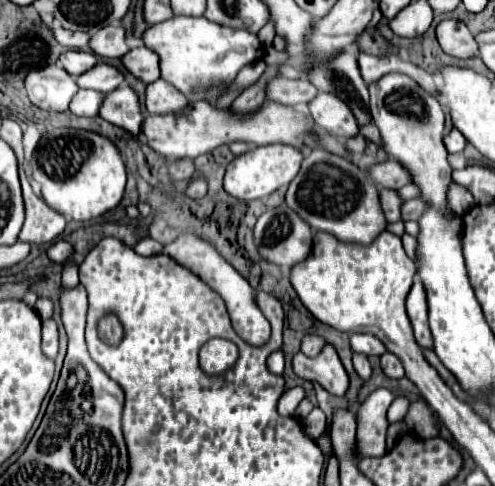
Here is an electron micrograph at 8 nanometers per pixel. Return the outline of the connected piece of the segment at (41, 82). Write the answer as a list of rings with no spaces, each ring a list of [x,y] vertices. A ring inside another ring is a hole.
[[[52,64],[42,70],[32,70],[26,76],[26,92],[34,106],[42,110],[64,112],[78,92],[78,84],[62,66]]]

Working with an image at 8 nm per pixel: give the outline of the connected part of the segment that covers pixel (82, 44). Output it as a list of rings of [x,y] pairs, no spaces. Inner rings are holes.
[[[58,26],[54,30],[54,36],[58,40],[58,44],[66,46],[66,48],[80,48],[80,50],[86,50],[88,48],[88,42],[90,42],[90,34],[88,32],[72,32],[72,30],[66,30],[62,26]]]

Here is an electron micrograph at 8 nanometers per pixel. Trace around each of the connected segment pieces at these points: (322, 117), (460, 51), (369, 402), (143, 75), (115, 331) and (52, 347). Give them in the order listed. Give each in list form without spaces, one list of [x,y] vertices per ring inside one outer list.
[[[318,94],[308,102],[308,110],[314,124],[334,138],[354,138],[358,134],[358,122],[350,106],[346,106],[346,102],[342,102],[336,94]]]
[[[442,20],[436,26],[436,38],[442,46],[442,50],[456,58],[472,58],[478,52],[478,44],[474,42],[472,32],[466,28],[466,24],[458,20]]]
[[[386,388],[372,392],[358,410],[358,456],[386,454],[386,410],[394,402],[394,394]]]
[[[140,46],[130,50],[124,58],[122,58],[124,66],[128,68],[130,74],[134,74],[136,78],[144,80],[144,82],[154,82],[160,78],[160,62],[158,62],[158,54],[154,54],[150,48]]]
[[[106,316],[100,320],[98,324],[100,336],[108,342],[108,344],[118,344],[122,340],[122,326],[118,322],[116,316]]]
[[[52,318],[42,322],[42,352],[52,360],[58,354],[58,324]]]

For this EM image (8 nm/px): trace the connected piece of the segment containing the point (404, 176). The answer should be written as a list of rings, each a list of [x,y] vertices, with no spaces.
[[[388,158],[382,164],[376,164],[368,170],[368,176],[372,178],[374,184],[382,186],[382,188],[390,188],[390,190],[398,190],[402,186],[406,186],[410,182],[408,172],[392,158]]]

